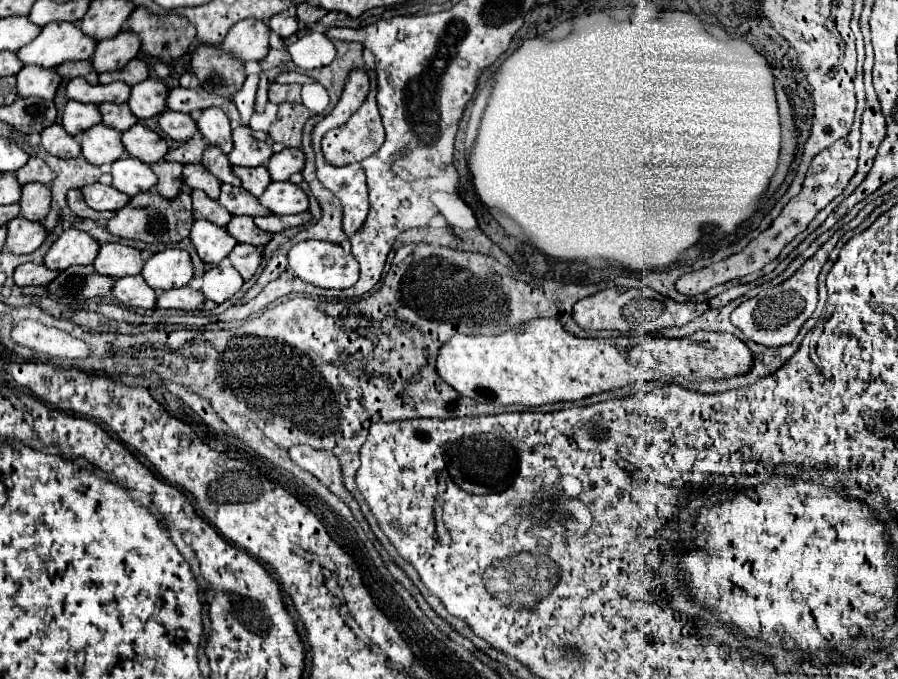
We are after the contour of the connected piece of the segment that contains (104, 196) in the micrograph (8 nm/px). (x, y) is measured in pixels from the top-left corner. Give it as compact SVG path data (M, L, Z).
M88 184L88 186L84 186L82 196L84 196L84 202L92 210L98 210L98 212L120 210L120 206L128 204L126 194L120 194L116 188L104 186L104 184Z

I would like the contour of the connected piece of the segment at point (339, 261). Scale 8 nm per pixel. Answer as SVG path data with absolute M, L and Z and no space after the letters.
M304 240L294 244L288 250L288 270L292 270L300 280L320 288L350 288L358 280L356 258L350 252L344 252L342 246L320 240Z

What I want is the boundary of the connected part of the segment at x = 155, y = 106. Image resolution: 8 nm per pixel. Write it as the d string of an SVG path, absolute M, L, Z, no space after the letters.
M148 78L132 86L132 92L128 98L130 112L136 114L136 118L140 120L148 120L166 108L166 94L168 94L168 88L164 86L162 80Z

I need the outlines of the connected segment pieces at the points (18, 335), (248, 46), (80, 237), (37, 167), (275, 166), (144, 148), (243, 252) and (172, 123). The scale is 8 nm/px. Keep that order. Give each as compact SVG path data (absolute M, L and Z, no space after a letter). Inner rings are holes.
M20 320L12 328L12 340L20 346L30 348L34 354L44 354L48 358L88 358L92 350L82 340L64 334L58 328L44 326L36 320Z
M246 18L244 22L232 26L226 40L222 42L222 50L240 62L260 62L268 54L268 36L270 30L264 22Z
M74 228L66 230L46 252L44 266L50 270L66 270L76 264L92 264L96 258L96 248L100 246L90 238L90 234Z
M30 158L20 170L14 172L14 176L16 176L16 180L18 180L22 186L28 184L28 182L50 184L52 178L54 178L52 170L50 170L50 168L46 166L46 162L40 160L40 158Z
M284 148L266 162L266 170L272 180L288 180L292 174L300 172L304 166L304 154L298 148Z
M134 124L130 130L122 132L122 144L130 156L142 160L144 164L154 164L162 160L168 150L166 142L156 132L142 124Z
M236 244L236 248L228 254L226 260L238 270L238 274L240 274L244 280L250 280L252 274L256 272L258 264L260 264L260 258L262 258L262 252L256 250L254 246Z
M162 112L158 116L158 124L162 132L176 142L186 142L196 132L196 122L182 112Z

